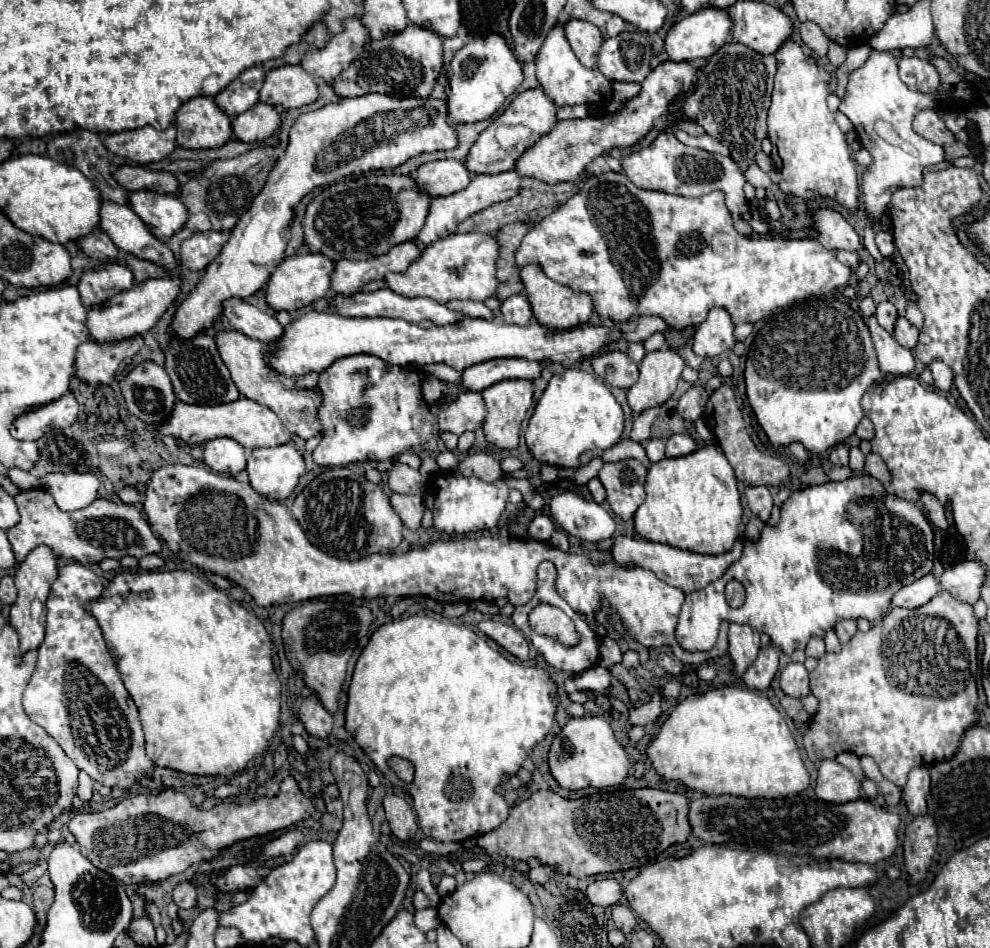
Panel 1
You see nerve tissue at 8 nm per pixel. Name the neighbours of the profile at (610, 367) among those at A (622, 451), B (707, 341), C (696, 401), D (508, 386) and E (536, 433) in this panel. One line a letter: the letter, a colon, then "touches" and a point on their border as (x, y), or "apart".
A: apart
B: apart
C: apart
D: apart
E: touches (602, 380)

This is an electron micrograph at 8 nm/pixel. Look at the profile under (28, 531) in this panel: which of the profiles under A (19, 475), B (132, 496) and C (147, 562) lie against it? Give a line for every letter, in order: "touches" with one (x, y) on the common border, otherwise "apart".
A: touches (30, 489)
B: touches (127, 503)
C: touches (147, 555)

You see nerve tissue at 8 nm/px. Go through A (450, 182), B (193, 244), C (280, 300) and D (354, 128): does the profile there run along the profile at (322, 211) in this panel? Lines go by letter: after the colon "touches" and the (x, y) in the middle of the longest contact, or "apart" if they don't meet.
A: touches (420, 187)
B: apart
C: touches (321, 253)
D: touches (349, 176)

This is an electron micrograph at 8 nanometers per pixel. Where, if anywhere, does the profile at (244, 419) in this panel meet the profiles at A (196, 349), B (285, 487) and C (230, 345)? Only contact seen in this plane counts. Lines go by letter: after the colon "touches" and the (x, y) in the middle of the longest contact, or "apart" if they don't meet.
A: touches (206, 404)
B: touches (269, 447)
C: touches (272, 411)

